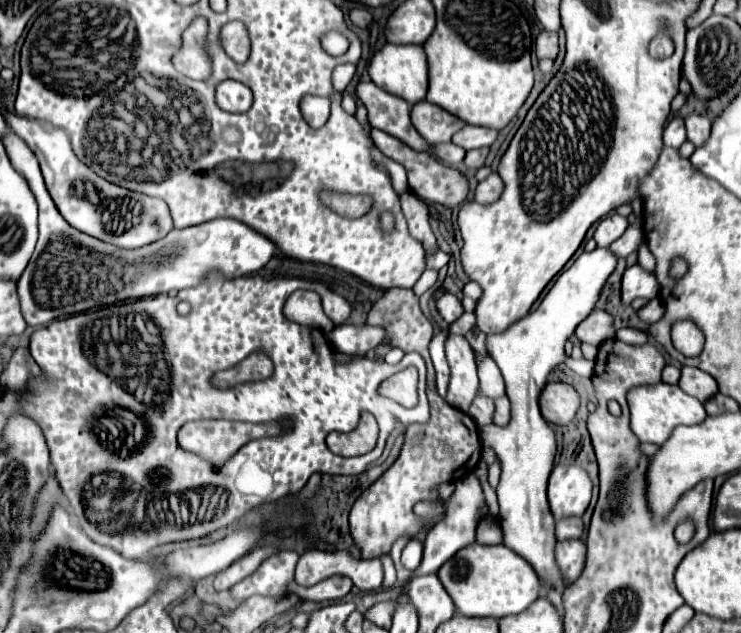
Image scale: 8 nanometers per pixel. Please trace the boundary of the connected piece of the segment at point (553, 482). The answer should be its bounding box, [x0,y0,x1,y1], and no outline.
[547,464,591,520]

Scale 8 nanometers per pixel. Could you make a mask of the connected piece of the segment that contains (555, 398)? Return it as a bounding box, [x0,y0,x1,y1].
[539,382,581,426]

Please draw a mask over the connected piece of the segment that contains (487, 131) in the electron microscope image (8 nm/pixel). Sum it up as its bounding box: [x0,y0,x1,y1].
[453,126,497,150]

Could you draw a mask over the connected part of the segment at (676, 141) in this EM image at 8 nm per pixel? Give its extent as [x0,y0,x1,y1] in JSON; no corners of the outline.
[663,116,685,148]

